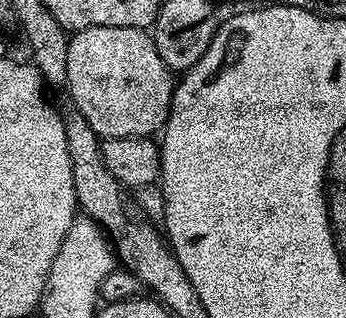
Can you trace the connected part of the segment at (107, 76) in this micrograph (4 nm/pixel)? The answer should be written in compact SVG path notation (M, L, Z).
M97 26L79 30L70 38L65 89L76 108L84 112L84 120L92 124L94 131L103 140L157 135L165 127L170 115L175 85L175 71L164 64L153 37L146 30Z

